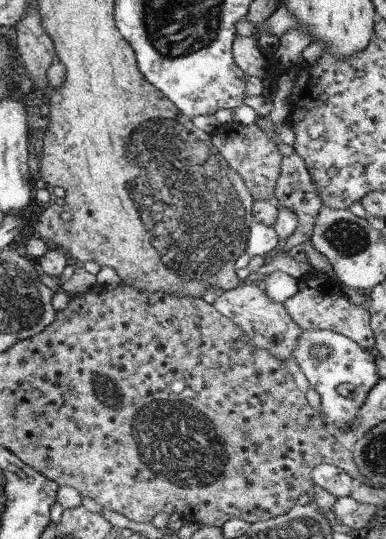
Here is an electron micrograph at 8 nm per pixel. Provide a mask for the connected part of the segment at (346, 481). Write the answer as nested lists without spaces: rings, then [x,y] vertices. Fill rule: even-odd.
[[[330,464],[317,465],[312,470],[312,481],[337,498],[350,496],[355,486],[354,480],[344,469]]]

